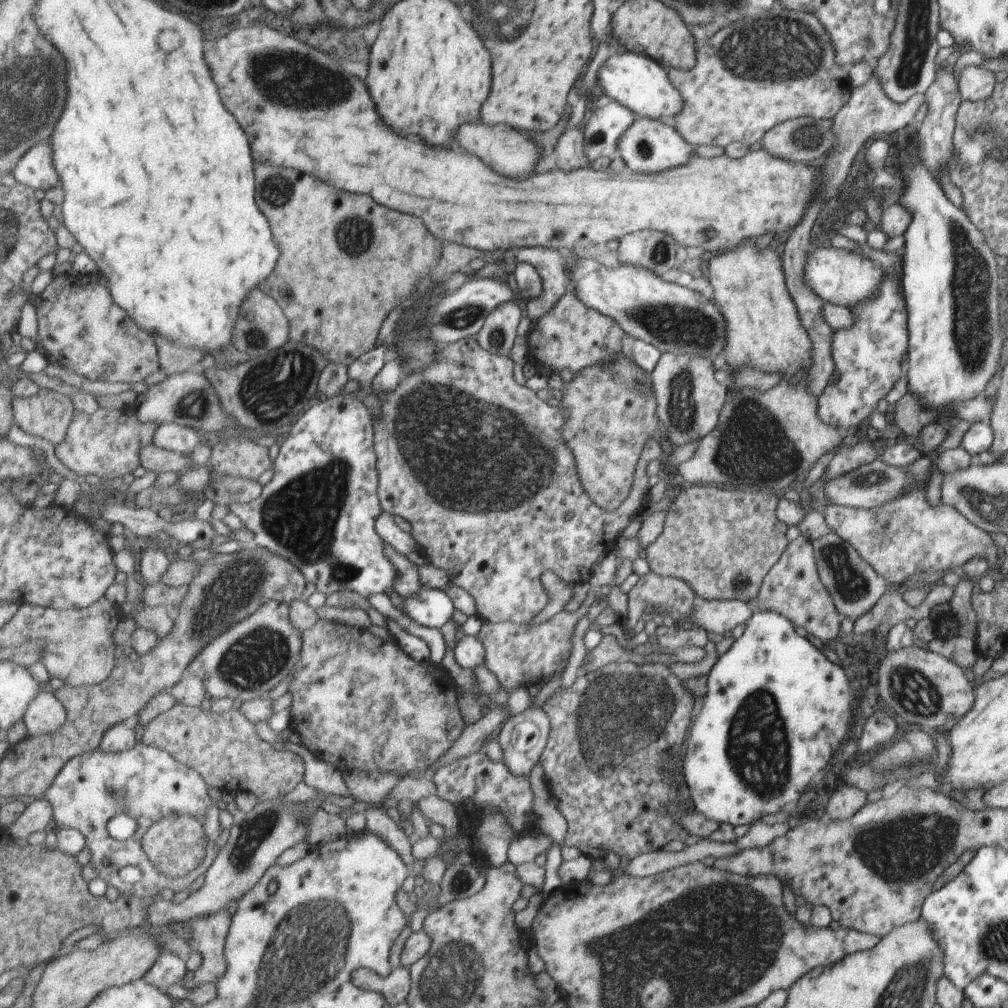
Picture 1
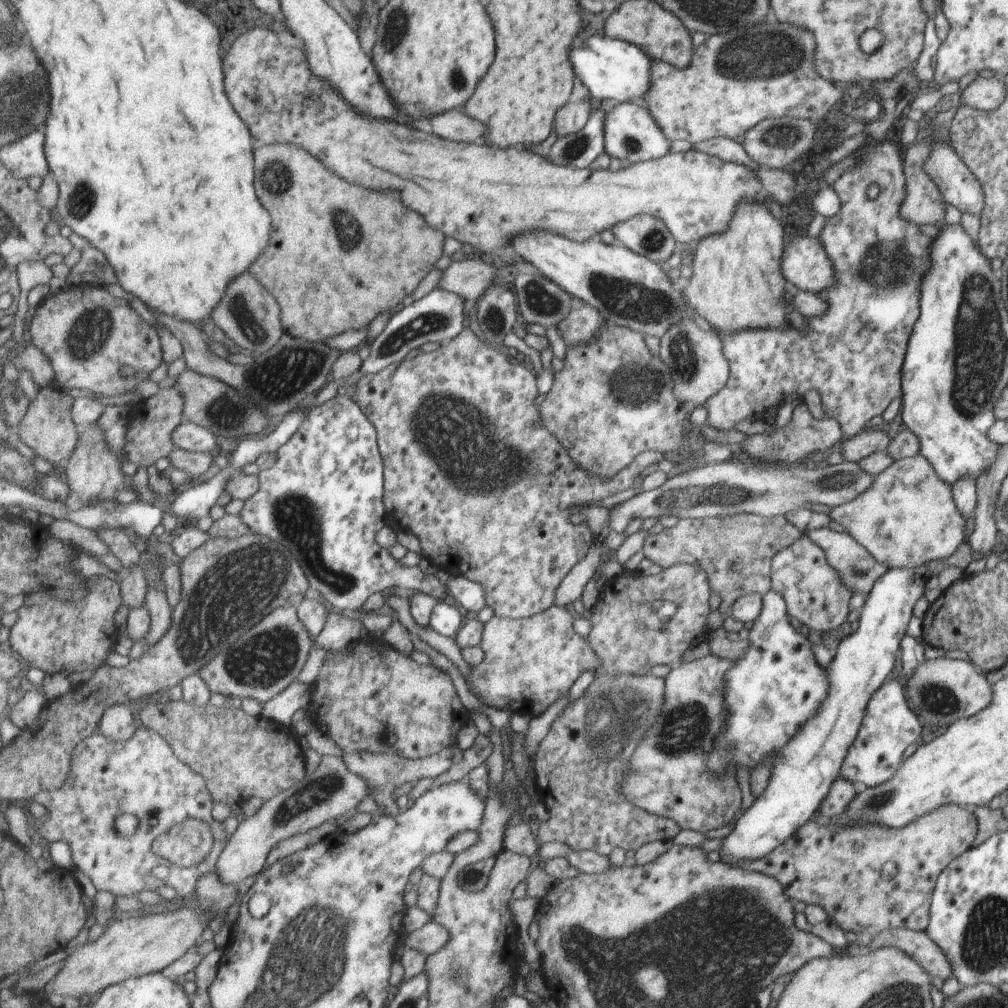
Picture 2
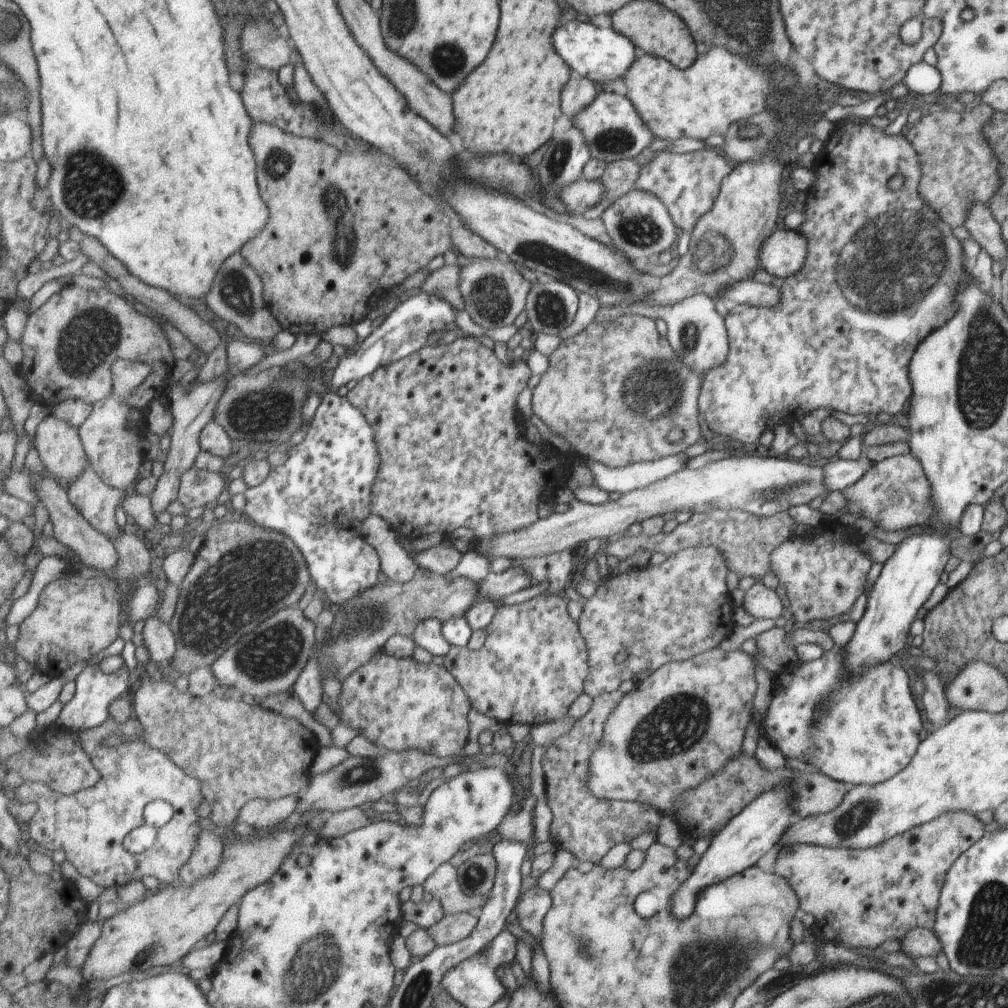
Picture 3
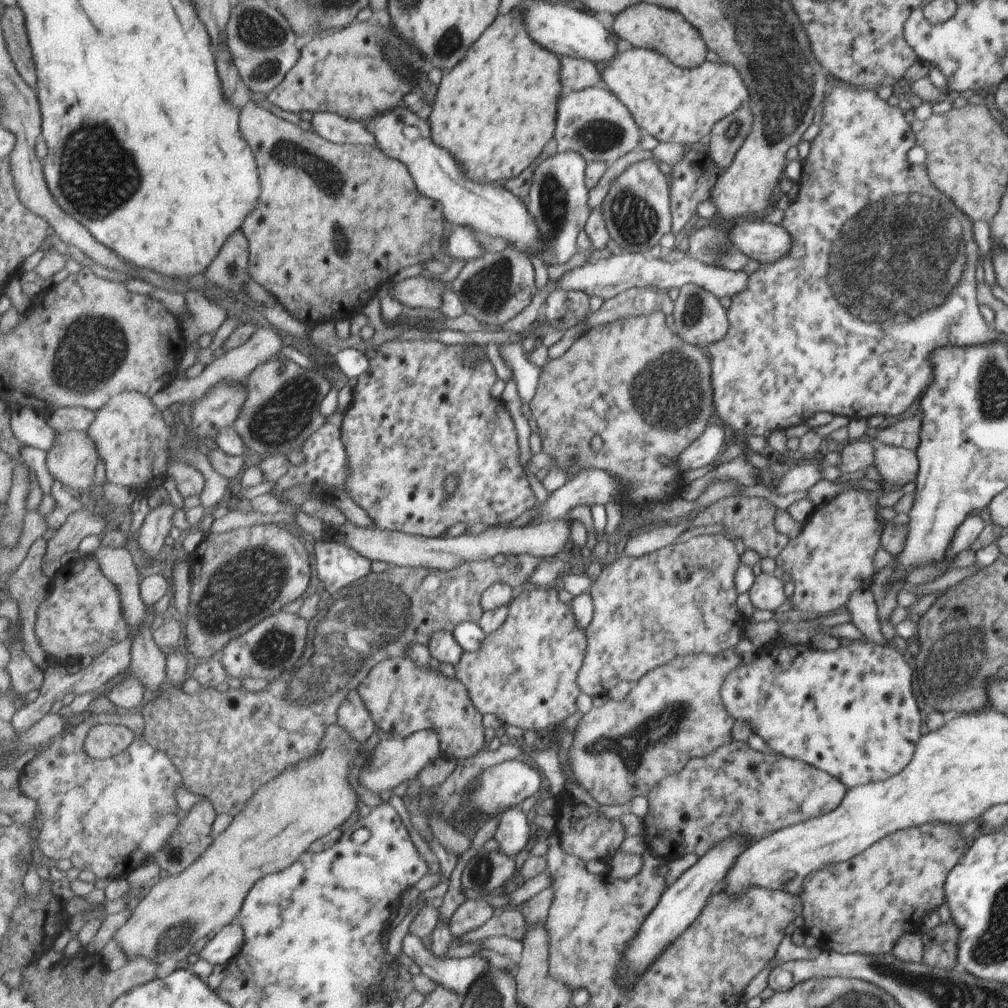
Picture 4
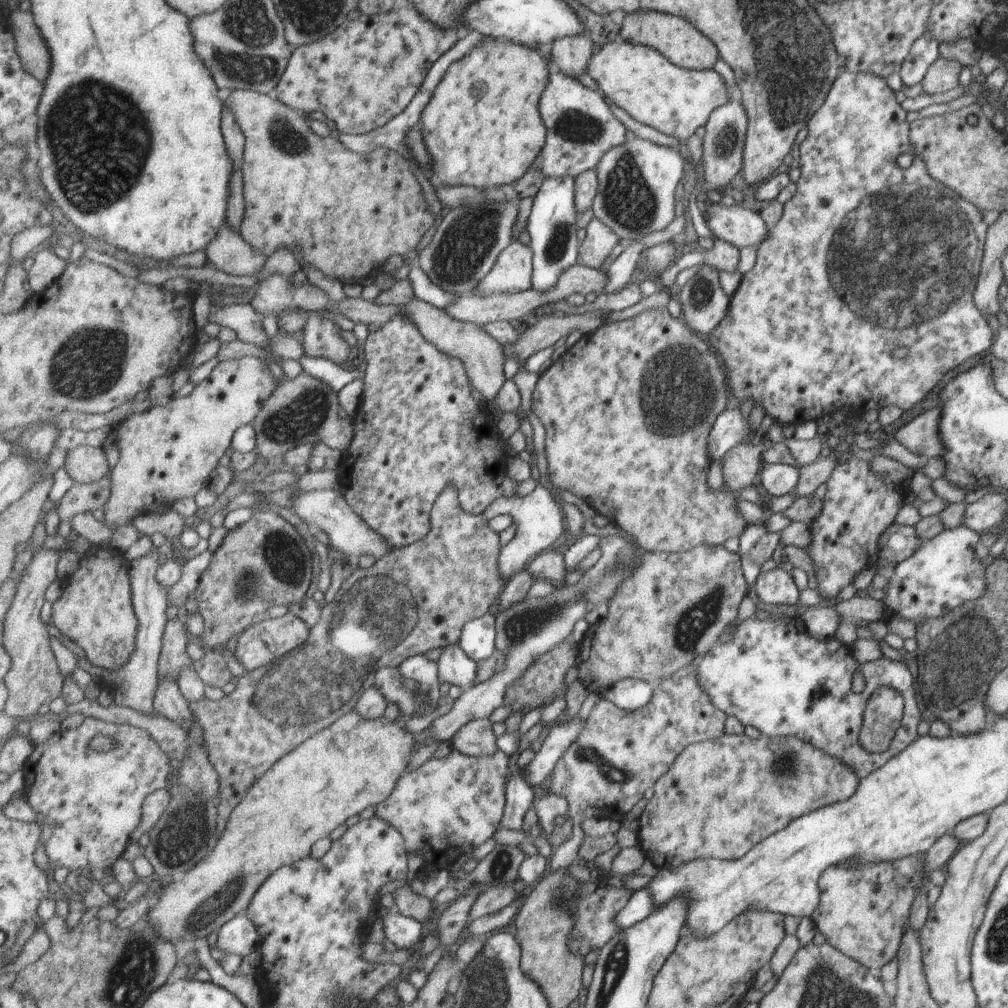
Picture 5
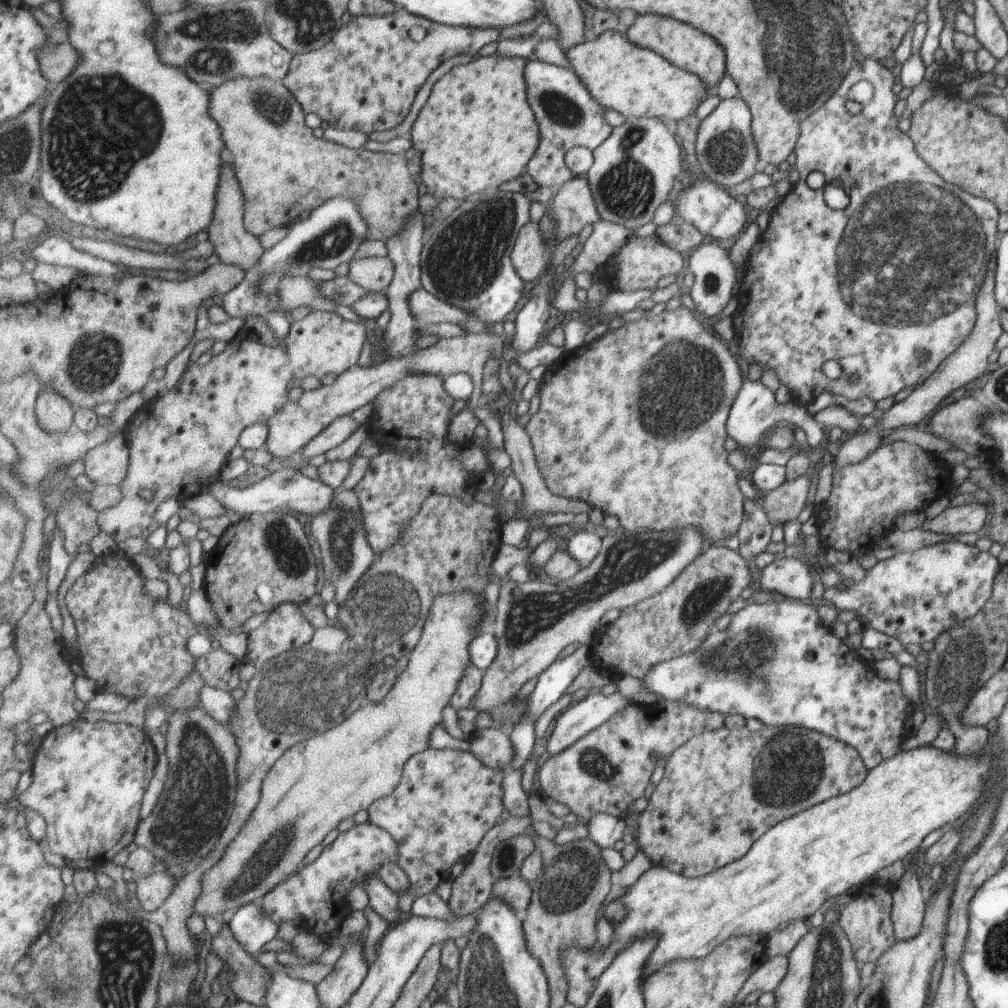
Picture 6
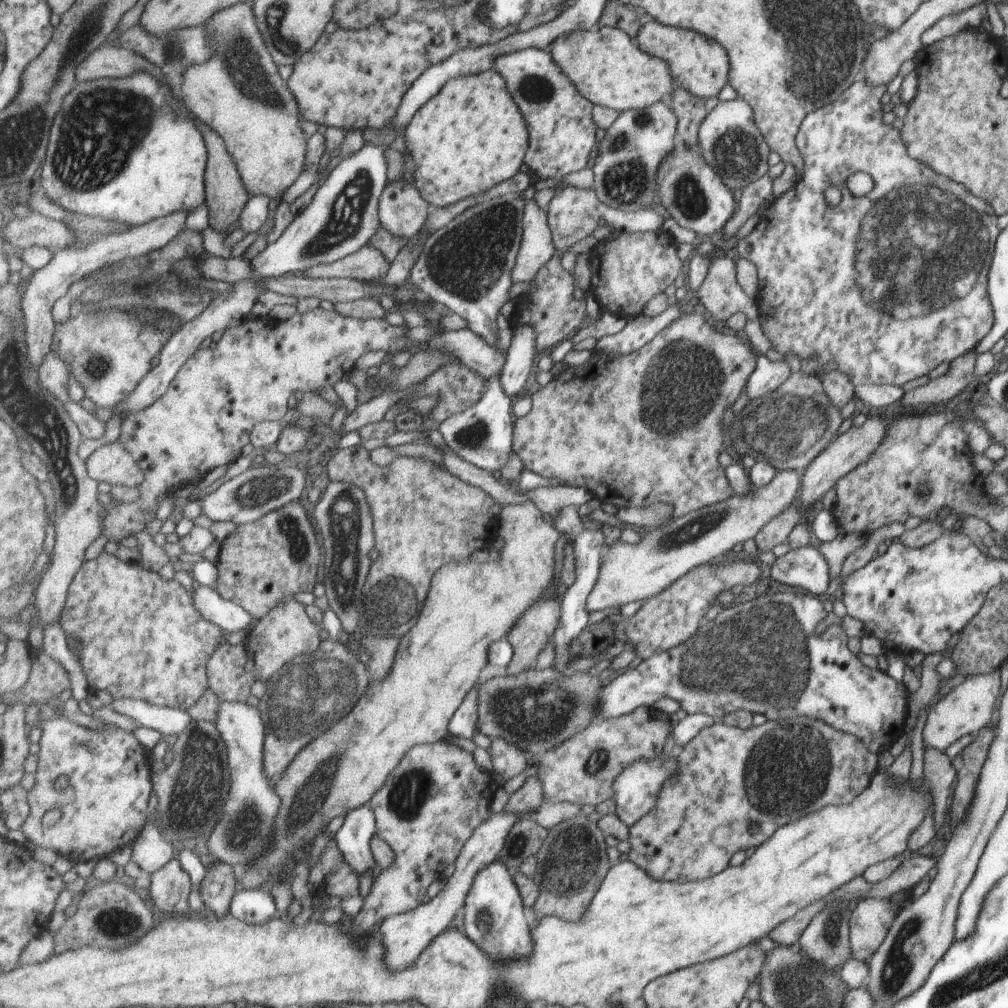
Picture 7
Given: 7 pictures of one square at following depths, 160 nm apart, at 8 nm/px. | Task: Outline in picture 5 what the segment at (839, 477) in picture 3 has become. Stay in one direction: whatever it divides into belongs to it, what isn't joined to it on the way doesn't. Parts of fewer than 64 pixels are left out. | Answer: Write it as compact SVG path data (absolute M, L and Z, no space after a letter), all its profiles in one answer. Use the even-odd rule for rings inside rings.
M763 463L759 470L761 486L769 496L783 496L795 488L799 478L798 468L787 464Z

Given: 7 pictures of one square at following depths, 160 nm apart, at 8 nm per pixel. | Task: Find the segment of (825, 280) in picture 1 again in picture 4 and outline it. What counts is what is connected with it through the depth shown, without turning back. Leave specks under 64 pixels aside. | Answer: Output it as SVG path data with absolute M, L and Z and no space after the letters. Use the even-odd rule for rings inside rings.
M740 217L727 232L732 246L747 258L757 262L775 262L790 252L790 233L781 226L773 226L757 219Z

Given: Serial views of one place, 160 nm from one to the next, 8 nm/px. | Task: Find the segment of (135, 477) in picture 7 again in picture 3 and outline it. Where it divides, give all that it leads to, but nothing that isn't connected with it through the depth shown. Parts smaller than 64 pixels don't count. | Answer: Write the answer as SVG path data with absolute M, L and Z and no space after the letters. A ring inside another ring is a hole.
M53 413L36 426L32 444L45 470L57 478L72 482L89 465L79 429Z

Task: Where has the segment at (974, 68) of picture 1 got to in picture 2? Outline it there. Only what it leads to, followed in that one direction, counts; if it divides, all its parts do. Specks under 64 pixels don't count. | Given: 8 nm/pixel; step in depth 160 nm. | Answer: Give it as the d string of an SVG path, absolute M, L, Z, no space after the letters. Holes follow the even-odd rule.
M978 78L961 92L958 102L970 108L979 108L979 111L991 111L1001 105L1005 94L1002 78Z

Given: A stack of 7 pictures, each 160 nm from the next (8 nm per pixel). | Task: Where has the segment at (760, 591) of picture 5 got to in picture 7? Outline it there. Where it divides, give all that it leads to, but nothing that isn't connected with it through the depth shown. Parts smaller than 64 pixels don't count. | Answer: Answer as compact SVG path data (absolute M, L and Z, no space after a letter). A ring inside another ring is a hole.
M817 542L813 546L789 549L784 555L775 557L769 574L775 582L804 588L813 596L825 595L830 583L828 566L817 550Z

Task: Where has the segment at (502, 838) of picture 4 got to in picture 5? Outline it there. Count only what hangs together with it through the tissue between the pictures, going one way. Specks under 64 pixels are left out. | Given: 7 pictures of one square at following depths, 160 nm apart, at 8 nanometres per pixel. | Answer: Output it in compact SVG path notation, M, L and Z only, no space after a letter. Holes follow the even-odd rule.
M517 766L507 783L507 808L501 823L501 828L521 830L527 812L534 808L535 792L523 777L523 770Z

